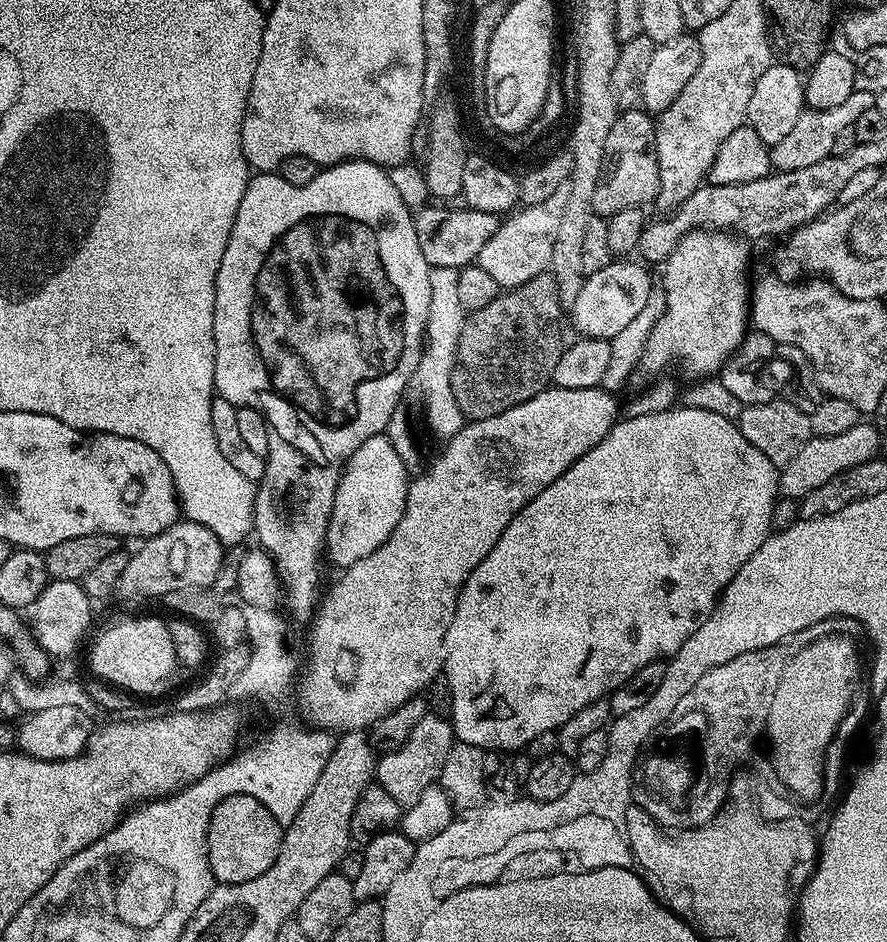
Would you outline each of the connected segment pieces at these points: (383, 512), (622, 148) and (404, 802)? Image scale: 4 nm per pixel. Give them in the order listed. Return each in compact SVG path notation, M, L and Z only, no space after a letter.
M385 433L368 438L345 464L336 488L335 502L327 526L327 559L345 568L369 557L393 533L405 512L410 475L397 445Z
M624 110L610 126L598 186L594 186L592 211L601 218L618 214L618 210L644 208L661 195L660 171L656 161L654 120L644 110Z
M429 714L414 726L410 738L398 746L398 750L385 752L376 761L375 783L380 784L383 790L391 795L405 810L416 804L427 787L435 785L442 774L449 754L454 743L451 719Z

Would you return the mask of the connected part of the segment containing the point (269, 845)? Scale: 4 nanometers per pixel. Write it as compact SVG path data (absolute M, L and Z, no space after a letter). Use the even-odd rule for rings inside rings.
M246 794L227 796L218 802L208 827L208 861L216 884L250 882L250 878L258 878L258 874L266 874L266 870L274 866L284 828L277 813L264 804L267 803L261 797Z

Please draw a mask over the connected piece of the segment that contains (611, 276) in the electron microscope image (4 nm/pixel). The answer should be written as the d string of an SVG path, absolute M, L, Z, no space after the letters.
M632 258L613 260L602 270L591 272L585 277L581 293L574 300L574 306L568 310L568 318L570 316L572 326L577 331L577 335L609 341L641 313L650 294L654 276L647 272L649 269L643 263L640 263L641 265L635 264L634 261L635 259Z

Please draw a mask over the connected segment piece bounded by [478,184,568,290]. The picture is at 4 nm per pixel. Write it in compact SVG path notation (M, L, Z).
M563 184L546 198L546 202L529 204L513 211L501 223L499 230L482 246L479 266L498 282L501 290L511 290L529 282L536 275L548 272L550 254L554 254L554 238L558 235L558 225L562 222L562 210L566 210L568 186Z

